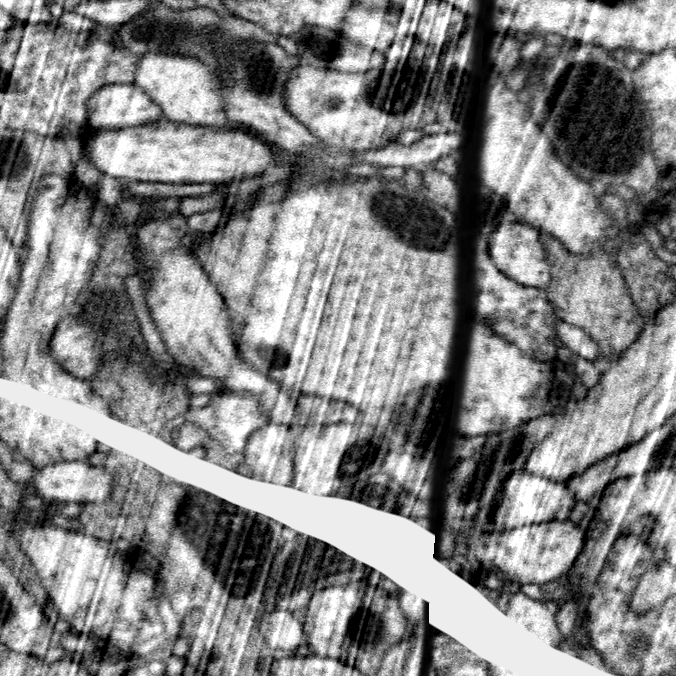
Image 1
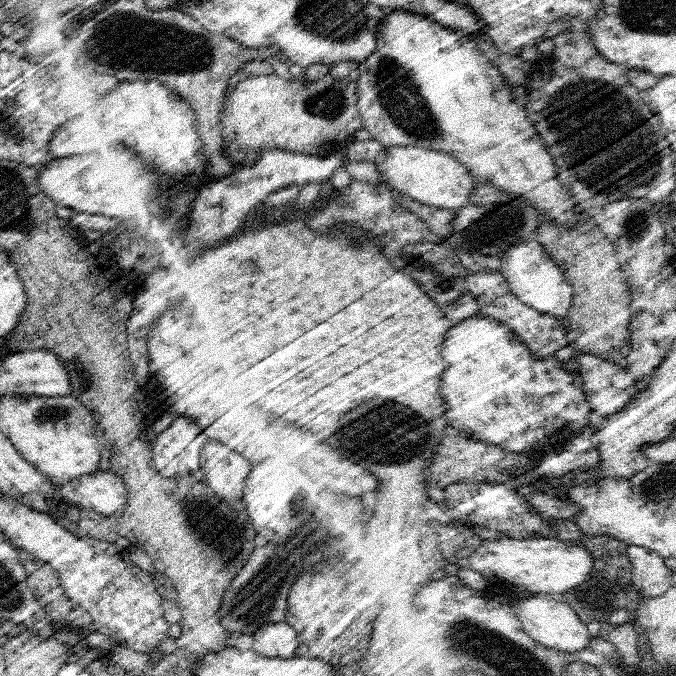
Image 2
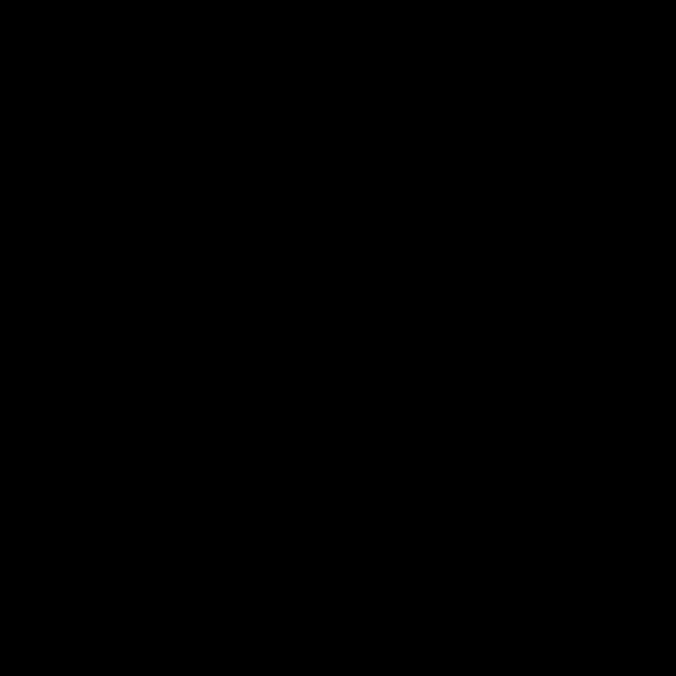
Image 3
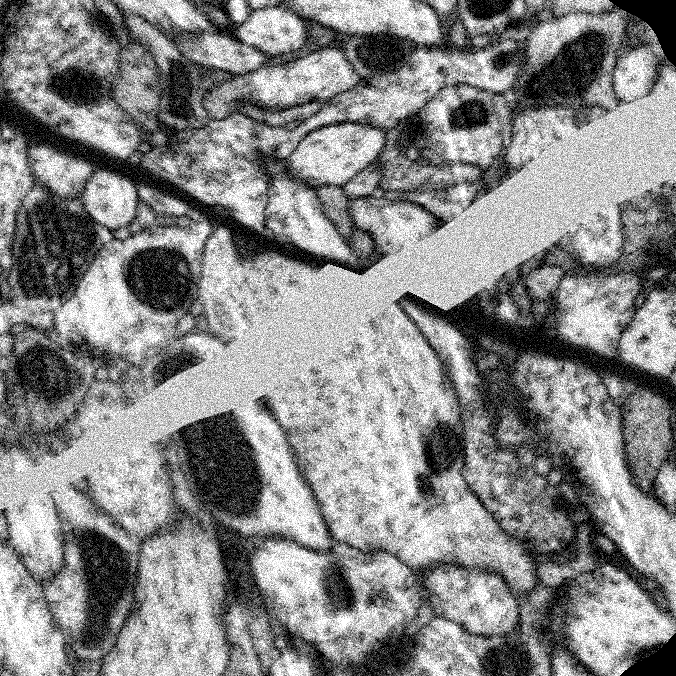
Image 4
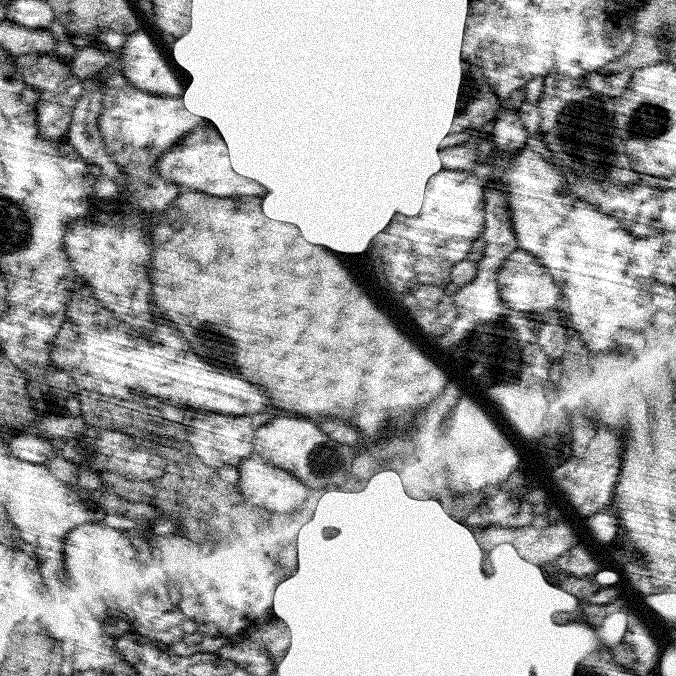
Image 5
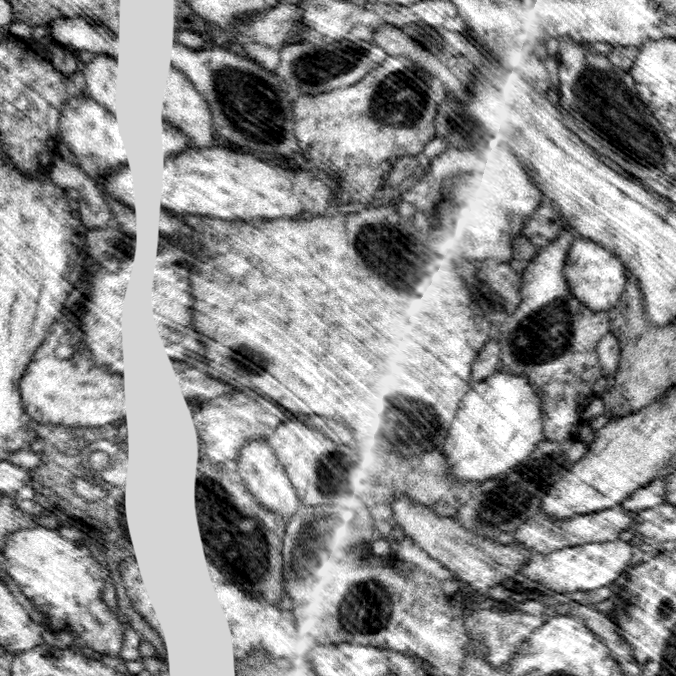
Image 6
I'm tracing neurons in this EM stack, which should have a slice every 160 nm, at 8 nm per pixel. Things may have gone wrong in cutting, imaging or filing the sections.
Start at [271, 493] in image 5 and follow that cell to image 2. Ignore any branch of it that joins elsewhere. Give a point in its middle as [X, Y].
[225, 472]

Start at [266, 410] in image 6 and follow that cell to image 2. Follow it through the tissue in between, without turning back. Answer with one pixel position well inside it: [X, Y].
[178, 451]

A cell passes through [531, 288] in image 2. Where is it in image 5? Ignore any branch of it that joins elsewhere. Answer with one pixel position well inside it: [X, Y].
[525, 286]

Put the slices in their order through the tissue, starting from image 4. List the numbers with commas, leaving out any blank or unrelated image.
4, 5, 6, 1, 2

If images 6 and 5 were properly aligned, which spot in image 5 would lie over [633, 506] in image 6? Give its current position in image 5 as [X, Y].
[598, 519]

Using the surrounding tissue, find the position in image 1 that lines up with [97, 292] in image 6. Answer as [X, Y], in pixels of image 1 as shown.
[127, 252]

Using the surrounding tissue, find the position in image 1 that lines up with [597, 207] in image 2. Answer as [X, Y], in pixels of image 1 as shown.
[576, 193]

